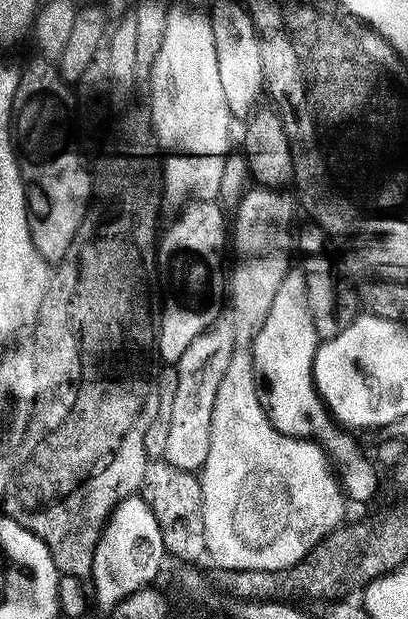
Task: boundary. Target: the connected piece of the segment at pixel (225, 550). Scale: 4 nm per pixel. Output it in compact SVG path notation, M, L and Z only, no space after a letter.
M264 185L250 186L236 204L237 216L231 219L231 247L238 255L237 264L231 267L231 319L235 324L236 349L231 353L231 365L227 365L223 381L219 381L219 393L215 393L215 409L211 409L211 449L207 449L207 461L199 472L203 489L205 550L221 571L285 571L304 559L315 544L347 519L347 496L334 464L313 440L296 439L275 429L261 404L257 370L253 367L250 350L253 337L269 315L275 293L291 270L291 231L289 235L285 226L293 219L293 207L281 194L280 190Z

